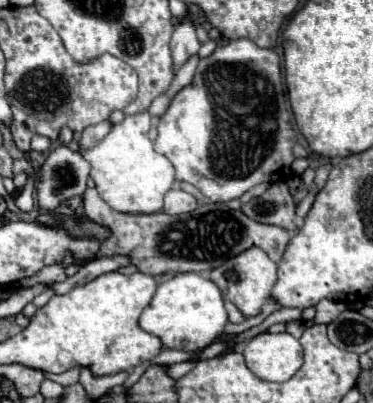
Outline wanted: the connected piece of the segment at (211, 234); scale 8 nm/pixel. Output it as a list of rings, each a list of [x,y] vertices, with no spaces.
[[[88,188],[84,192],[84,216],[110,230],[110,236],[100,244],[100,254],[96,254],[96,258],[128,256],[130,262],[148,276],[168,272],[210,272],[252,246],[262,248],[272,262],[280,262],[290,242],[288,230],[260,224],[240,210],[230,210],[226,204],[204,204],[194,212],[180,216],[170,216],[166,212],[122,214],[112,210],[98,196],[96,188]]]

